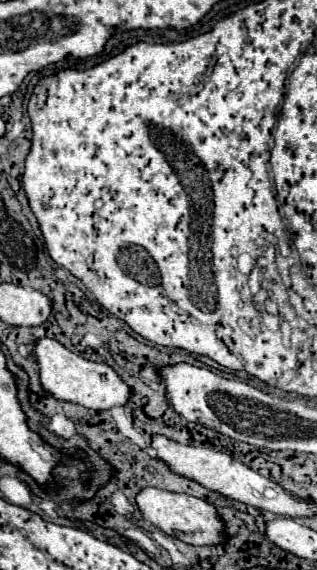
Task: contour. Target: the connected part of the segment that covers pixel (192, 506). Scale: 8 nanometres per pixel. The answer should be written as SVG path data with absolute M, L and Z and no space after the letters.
M142 488L136 494L136 504L138 504L138 510L142 512L144 520L152 522L162 532L166 532L186 544L208 546L208 544L220 544L226 538L224 524L218 518L216 508L202 498L194 498L188 494L176 494L176 492L168 492L168 490L160 490L160 488Z

